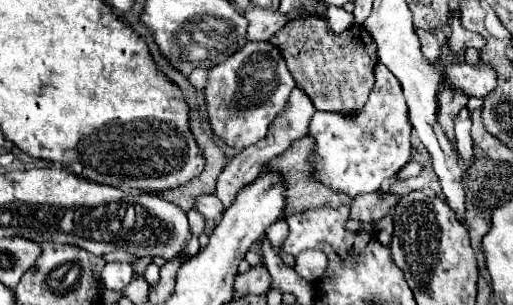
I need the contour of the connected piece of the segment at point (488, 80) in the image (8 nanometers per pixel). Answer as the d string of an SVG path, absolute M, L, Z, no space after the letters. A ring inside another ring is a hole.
M457 63L453 67L447 69L445 81L453 83L455 87L461 87L461 91L465 91L465 95L469 97L485 97L491 91L495 91L497 87L497 71L493 69L493 65L489 63L477 63L477 65L469 65L469 63Z

